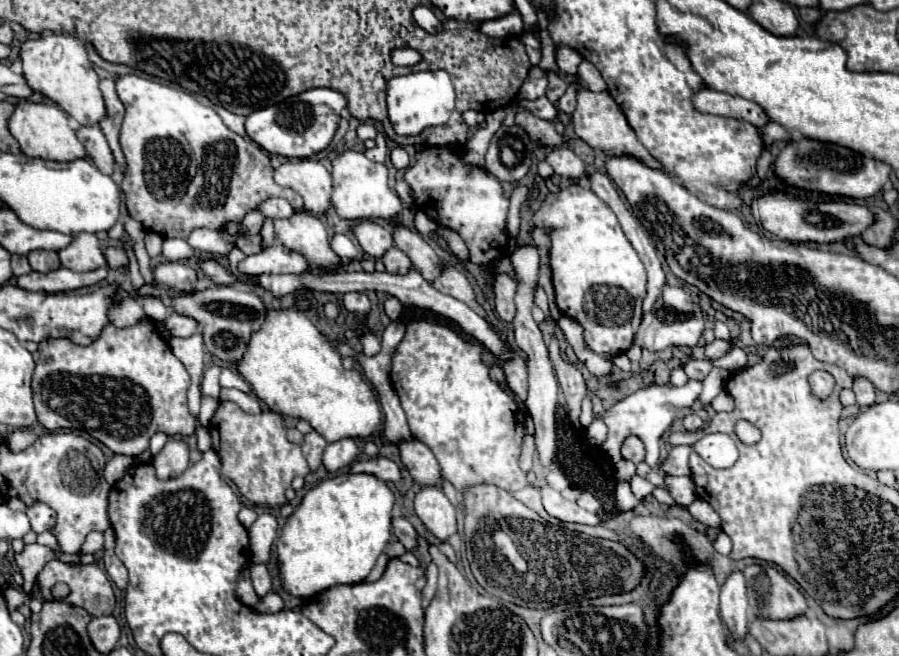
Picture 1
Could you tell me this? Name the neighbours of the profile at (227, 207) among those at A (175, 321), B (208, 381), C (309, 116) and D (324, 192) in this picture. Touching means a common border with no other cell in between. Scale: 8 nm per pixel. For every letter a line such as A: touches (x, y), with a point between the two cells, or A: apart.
A: apart
B: apart
C: touches (258, 145)
D: touches (289, 188)

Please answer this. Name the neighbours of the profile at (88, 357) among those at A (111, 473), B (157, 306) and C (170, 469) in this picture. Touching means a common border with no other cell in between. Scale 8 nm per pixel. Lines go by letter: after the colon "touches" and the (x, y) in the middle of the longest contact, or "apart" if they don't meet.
A: touches (124, 454)
B: touches (153, 320)
C: touches (176, 436)

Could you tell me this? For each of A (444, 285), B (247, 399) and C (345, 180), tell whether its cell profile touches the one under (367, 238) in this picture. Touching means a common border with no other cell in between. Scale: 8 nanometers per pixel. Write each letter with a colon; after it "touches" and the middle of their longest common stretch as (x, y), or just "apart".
A: apart
B: apart
C: touches (363, 220)

